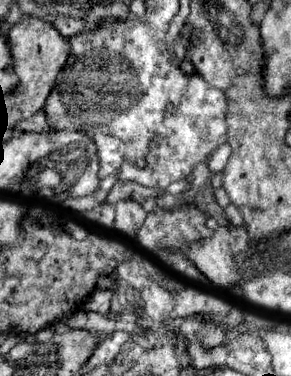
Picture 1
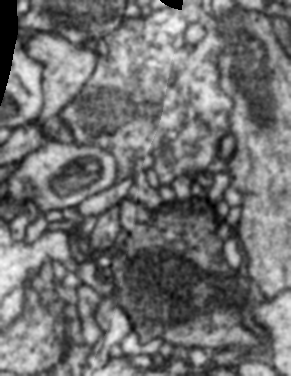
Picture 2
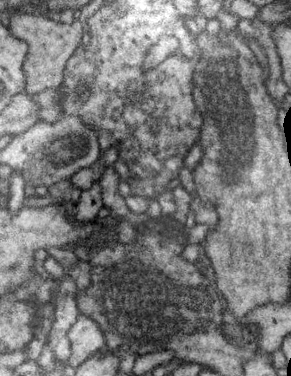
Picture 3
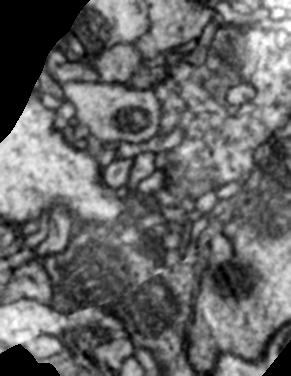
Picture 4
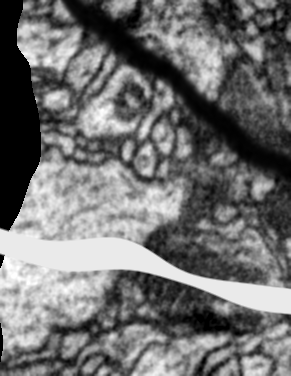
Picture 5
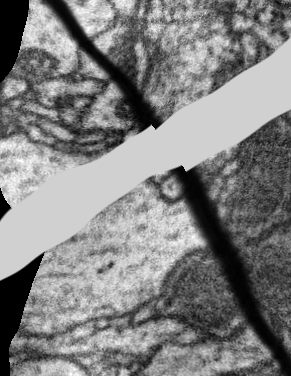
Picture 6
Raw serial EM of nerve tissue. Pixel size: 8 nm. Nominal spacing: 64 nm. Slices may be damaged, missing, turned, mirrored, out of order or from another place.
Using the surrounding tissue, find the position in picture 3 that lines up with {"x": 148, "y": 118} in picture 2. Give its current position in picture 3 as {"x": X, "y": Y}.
{"x": 127, "y": 100}

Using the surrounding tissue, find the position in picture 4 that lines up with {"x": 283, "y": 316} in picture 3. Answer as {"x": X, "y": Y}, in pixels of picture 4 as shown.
{"x": 231, "y": 364}

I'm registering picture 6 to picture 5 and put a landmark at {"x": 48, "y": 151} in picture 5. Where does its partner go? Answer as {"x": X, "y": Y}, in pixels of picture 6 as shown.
{"x": 18, "y": 144}

